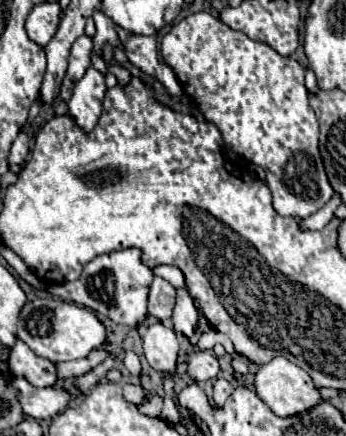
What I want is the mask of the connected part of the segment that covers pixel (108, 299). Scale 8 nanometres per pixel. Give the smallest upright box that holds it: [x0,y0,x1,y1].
[48,247,154,325]

